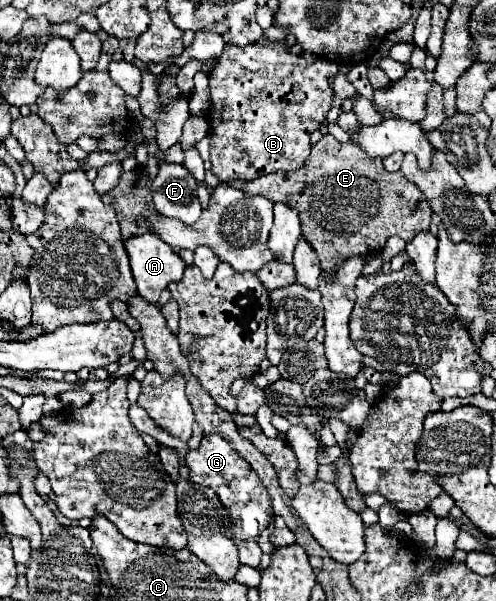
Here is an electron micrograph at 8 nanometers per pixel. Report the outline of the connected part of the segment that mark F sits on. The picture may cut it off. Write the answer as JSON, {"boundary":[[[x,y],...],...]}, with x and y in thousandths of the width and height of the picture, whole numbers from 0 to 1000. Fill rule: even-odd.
{"boundary":[[[325,268],[317,295],[308,298],[313,348],[333,361],[385,374],[405,358],[405,338],[393,314],[397,301],[369,275]]]}

